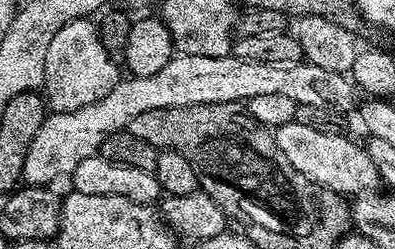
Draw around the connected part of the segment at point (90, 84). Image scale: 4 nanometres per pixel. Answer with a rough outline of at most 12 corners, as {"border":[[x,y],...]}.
{"border":[[92,19],[67,22],[51,46],[43,95],[55,112],[111,94],[119,65]]}

